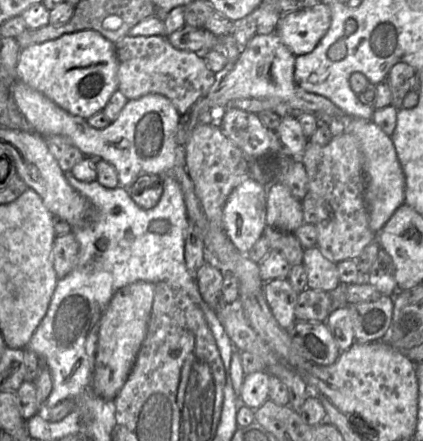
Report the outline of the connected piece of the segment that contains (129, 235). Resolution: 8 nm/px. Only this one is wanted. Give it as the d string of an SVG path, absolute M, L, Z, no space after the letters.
M66 172L65 175L66 175L66 179L68 183L70 184L70 186L74 188L77 192L79 192L82 196L86 197L89 201L91 201L91 203L96 207L97 218L90 226L86 226L85 228L82 228L82 229L72 229L72 232L74 233L76 240L78 241L78 244L79 244L79 252L78 252L78 256L76 259L76 266L64 278L58 279L56 289L51 298L47 312L45 316L43 317L43 319L41 320L40 324L38 325L37 329L33 333L29 343L25 347L25 348L29 348L33 350L38 355L38 357L46 361L49 367L50 373L51 373L51 377L52 377L52 390L48 398L46 399L46 401L41 406L41 409L39 412L44 412L44 410L49 410L50 408L53 408L58 403L66 399L74 399L78 395L82 394L83 392L90 392L91 389L88 388L88 385L93 380L97 344L98 344L98 338L99 338L99 329L100 329L102 317L113 295L120 288L128 284L134 283L136 281L146 281L146 282L152 282L154 284L157 284L160 282L167 282L167 283L171 283L172 285L179 285L179 287L183 289L190 296L190 298L201 308L206 318L206 321L211 329L214 328L214 330L216 330L216 323L219 323L216 311L213 308L211 308L208 304L206 304L204 300L202 299L202 296L198 289L197 281L194 275L190 273L185 263L184 248L185 248L185 240L186 240L186 231L187 231L187 226L188 226L188 217L187 217L186 205L184 202L184 197L183 197L180 184L174 177L172 177L171 175L164 175L163 176L163 191L162 191L159 201L154 207L150 209L142 209L131 199L126 189L123 188L122 186L117 186L115 188L109 189L109 188L105 188L104 186L100 185L97 182L97 180L91 181L91 182L83 182L83 181L76 179L70 172Z

